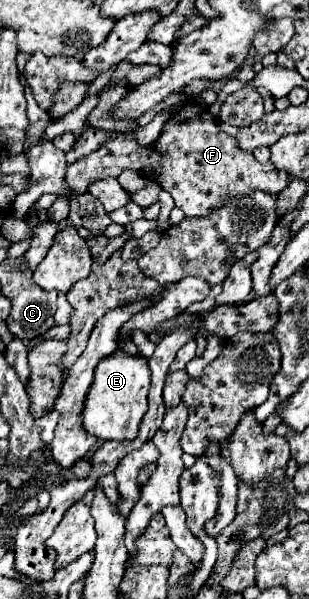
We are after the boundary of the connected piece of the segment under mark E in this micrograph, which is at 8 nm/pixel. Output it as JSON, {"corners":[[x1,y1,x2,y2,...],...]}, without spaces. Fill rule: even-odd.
{"corners":[[116,350,100,360,96,366,94,384,84,404,84,430,100,440,134,440,138,436,140,422,148,410,150,370,144,356,136,356,124,350]]}

